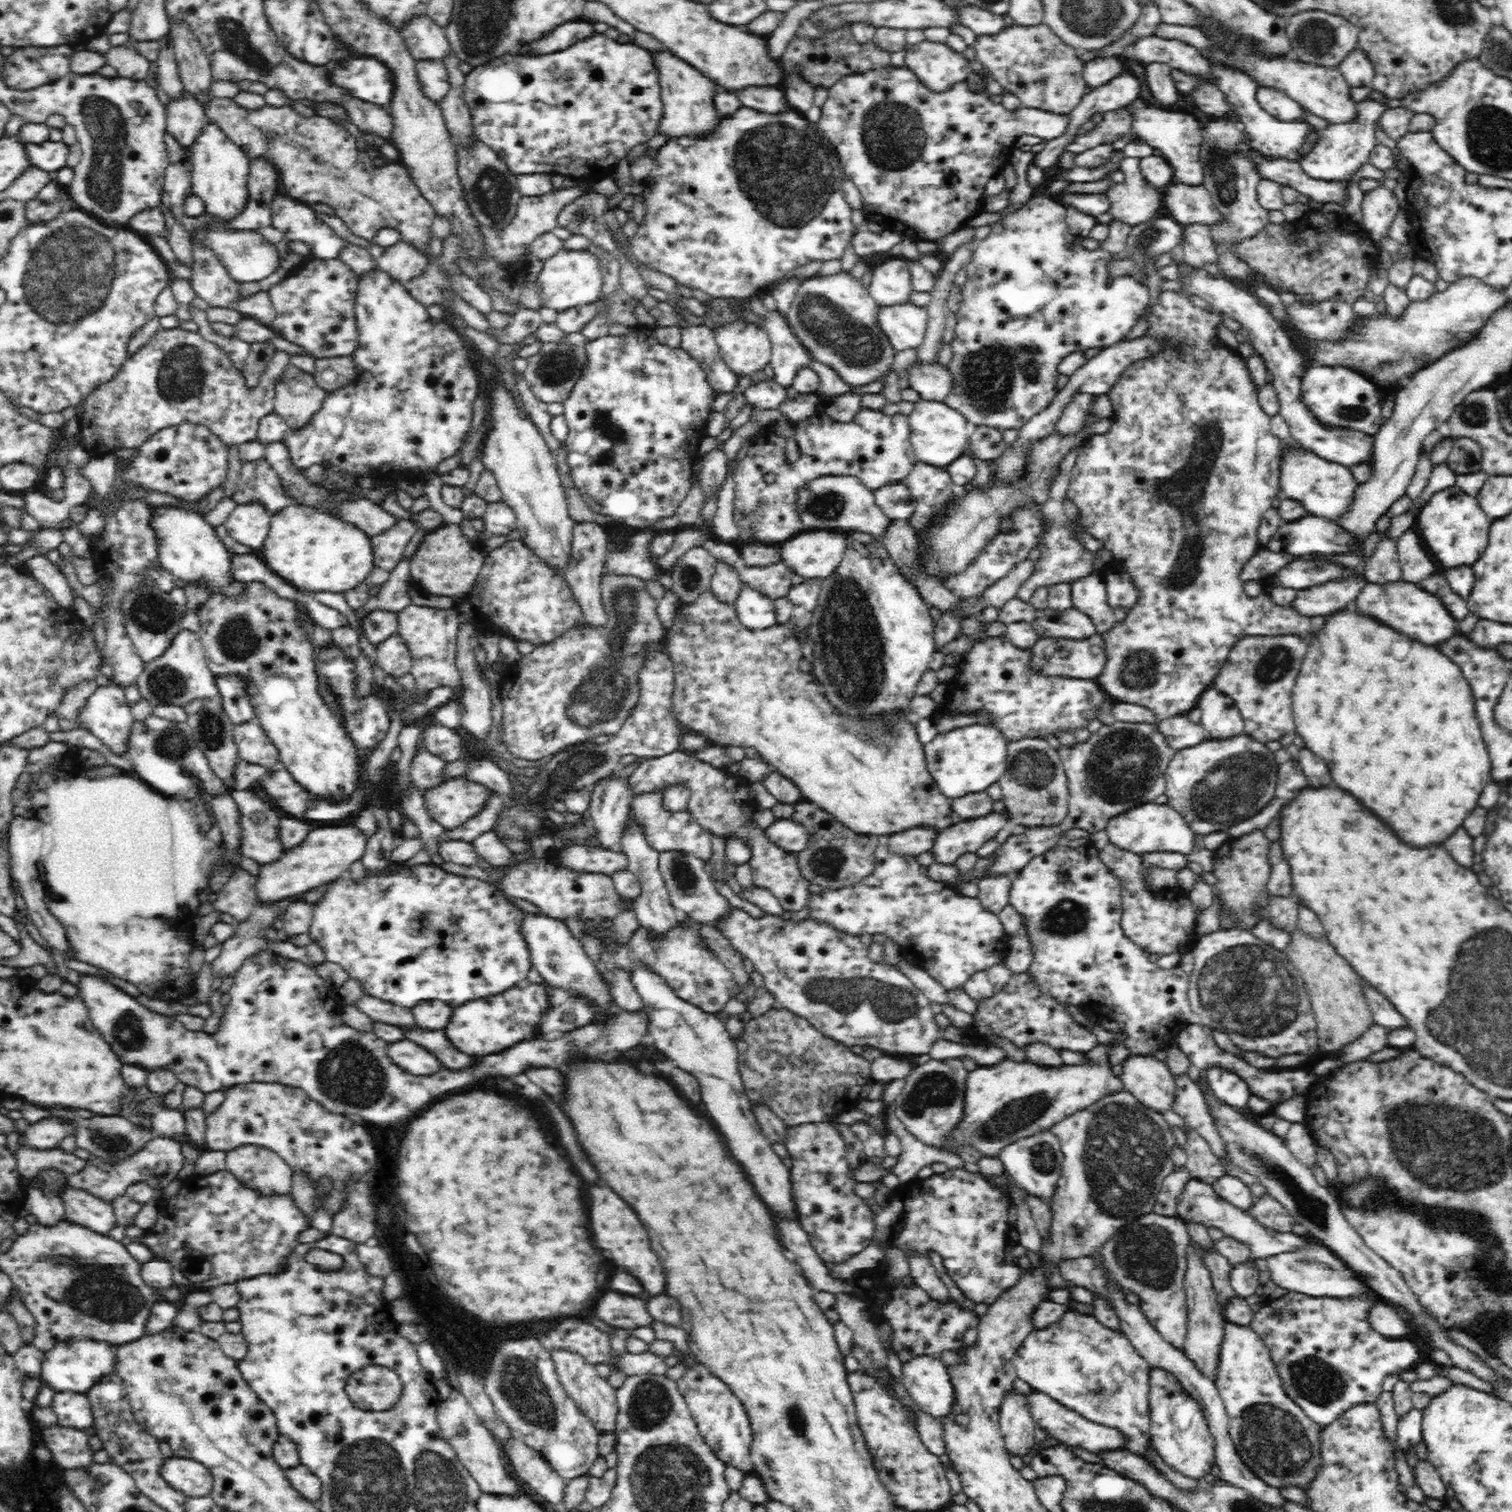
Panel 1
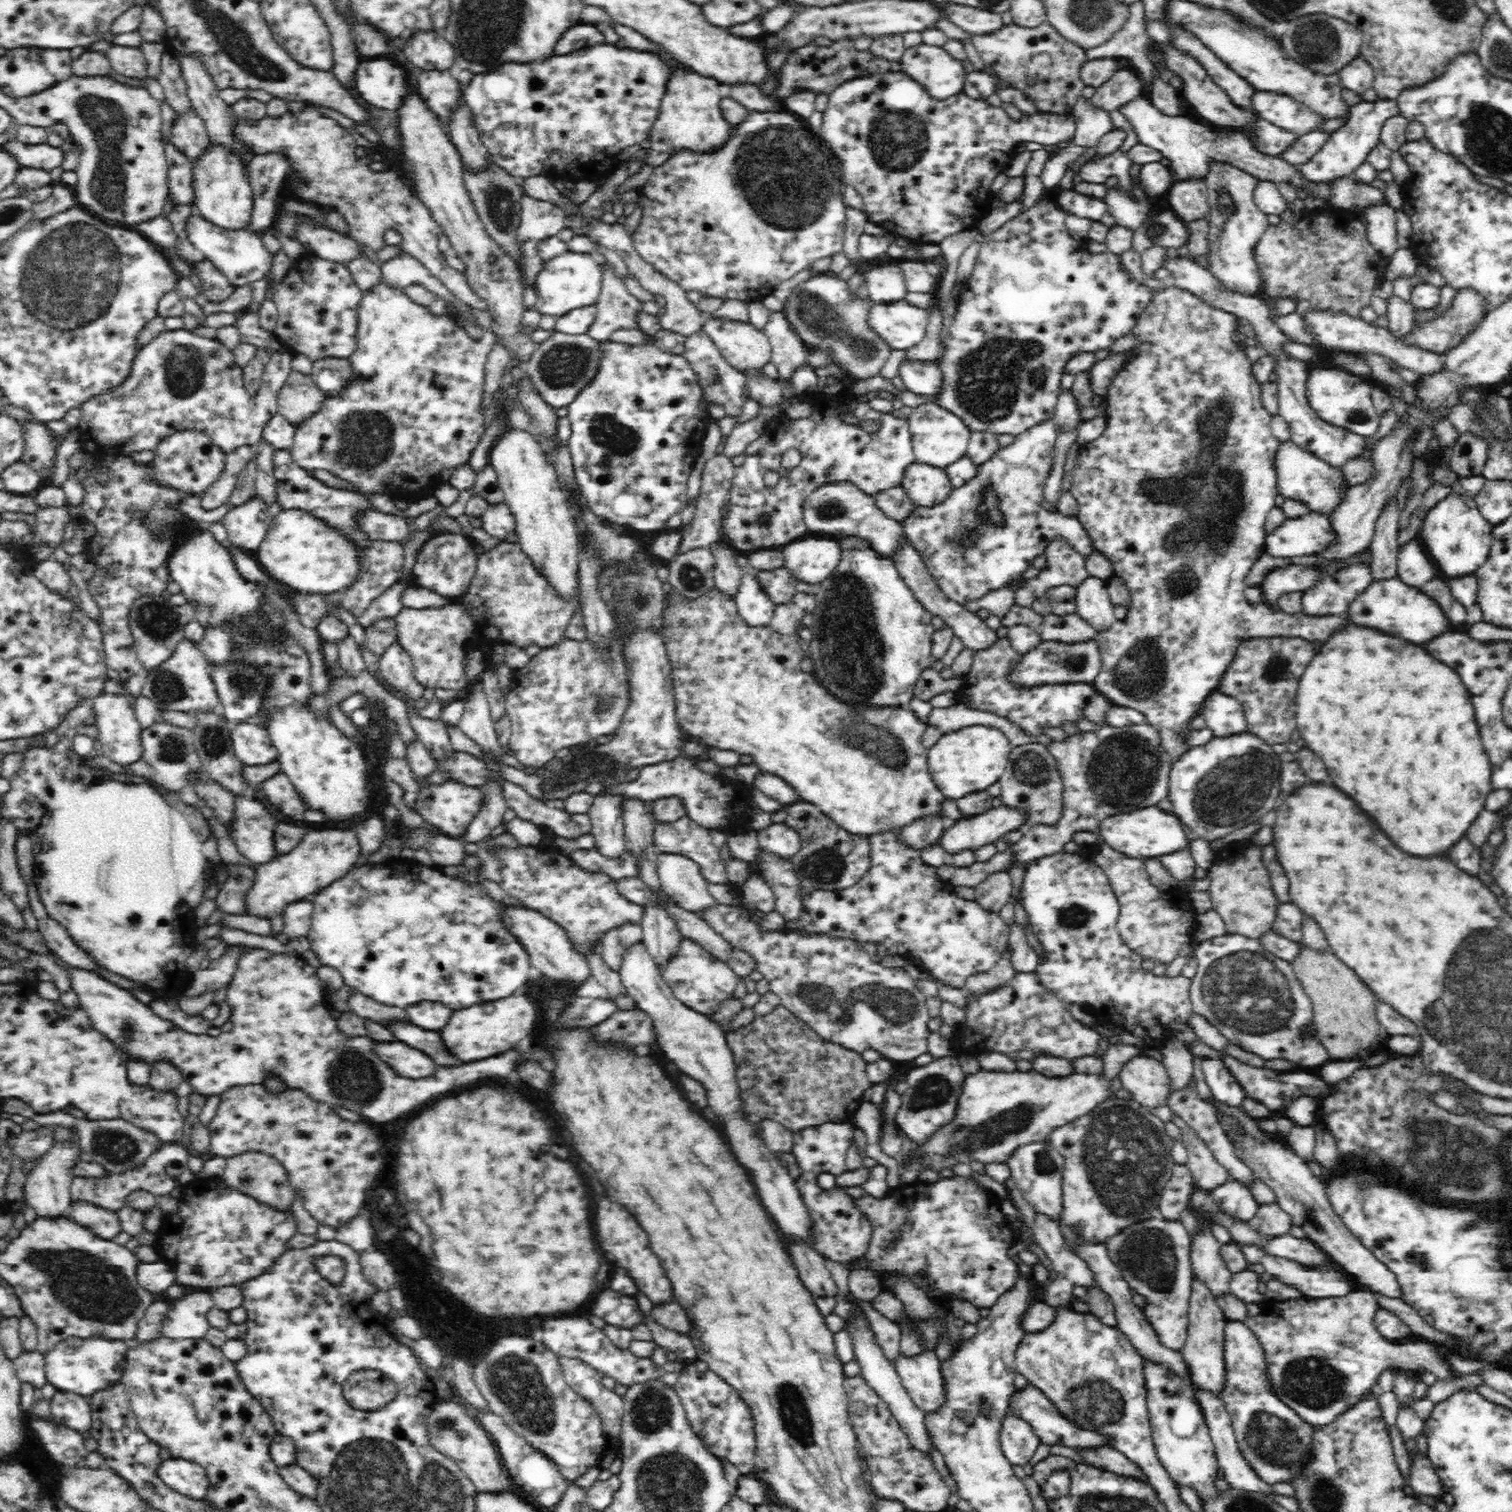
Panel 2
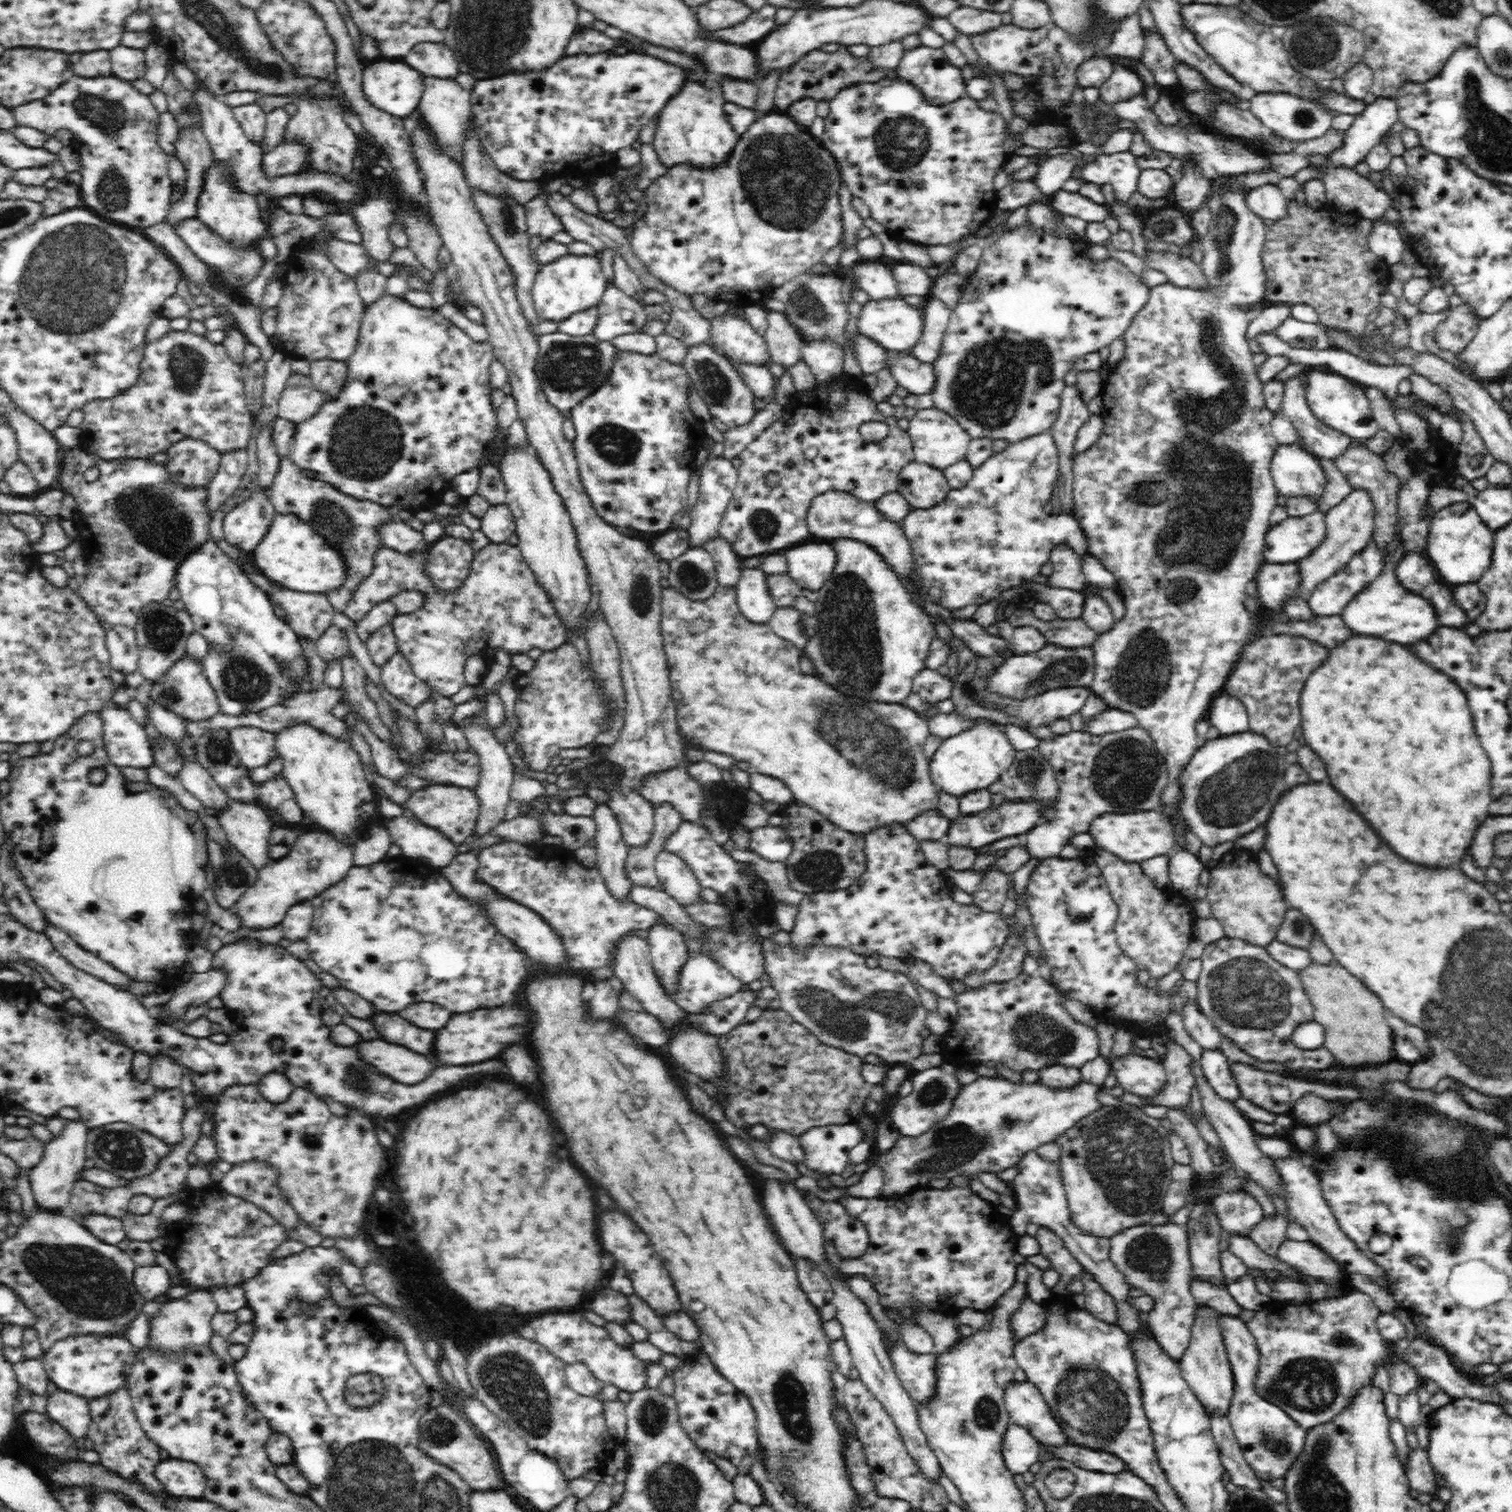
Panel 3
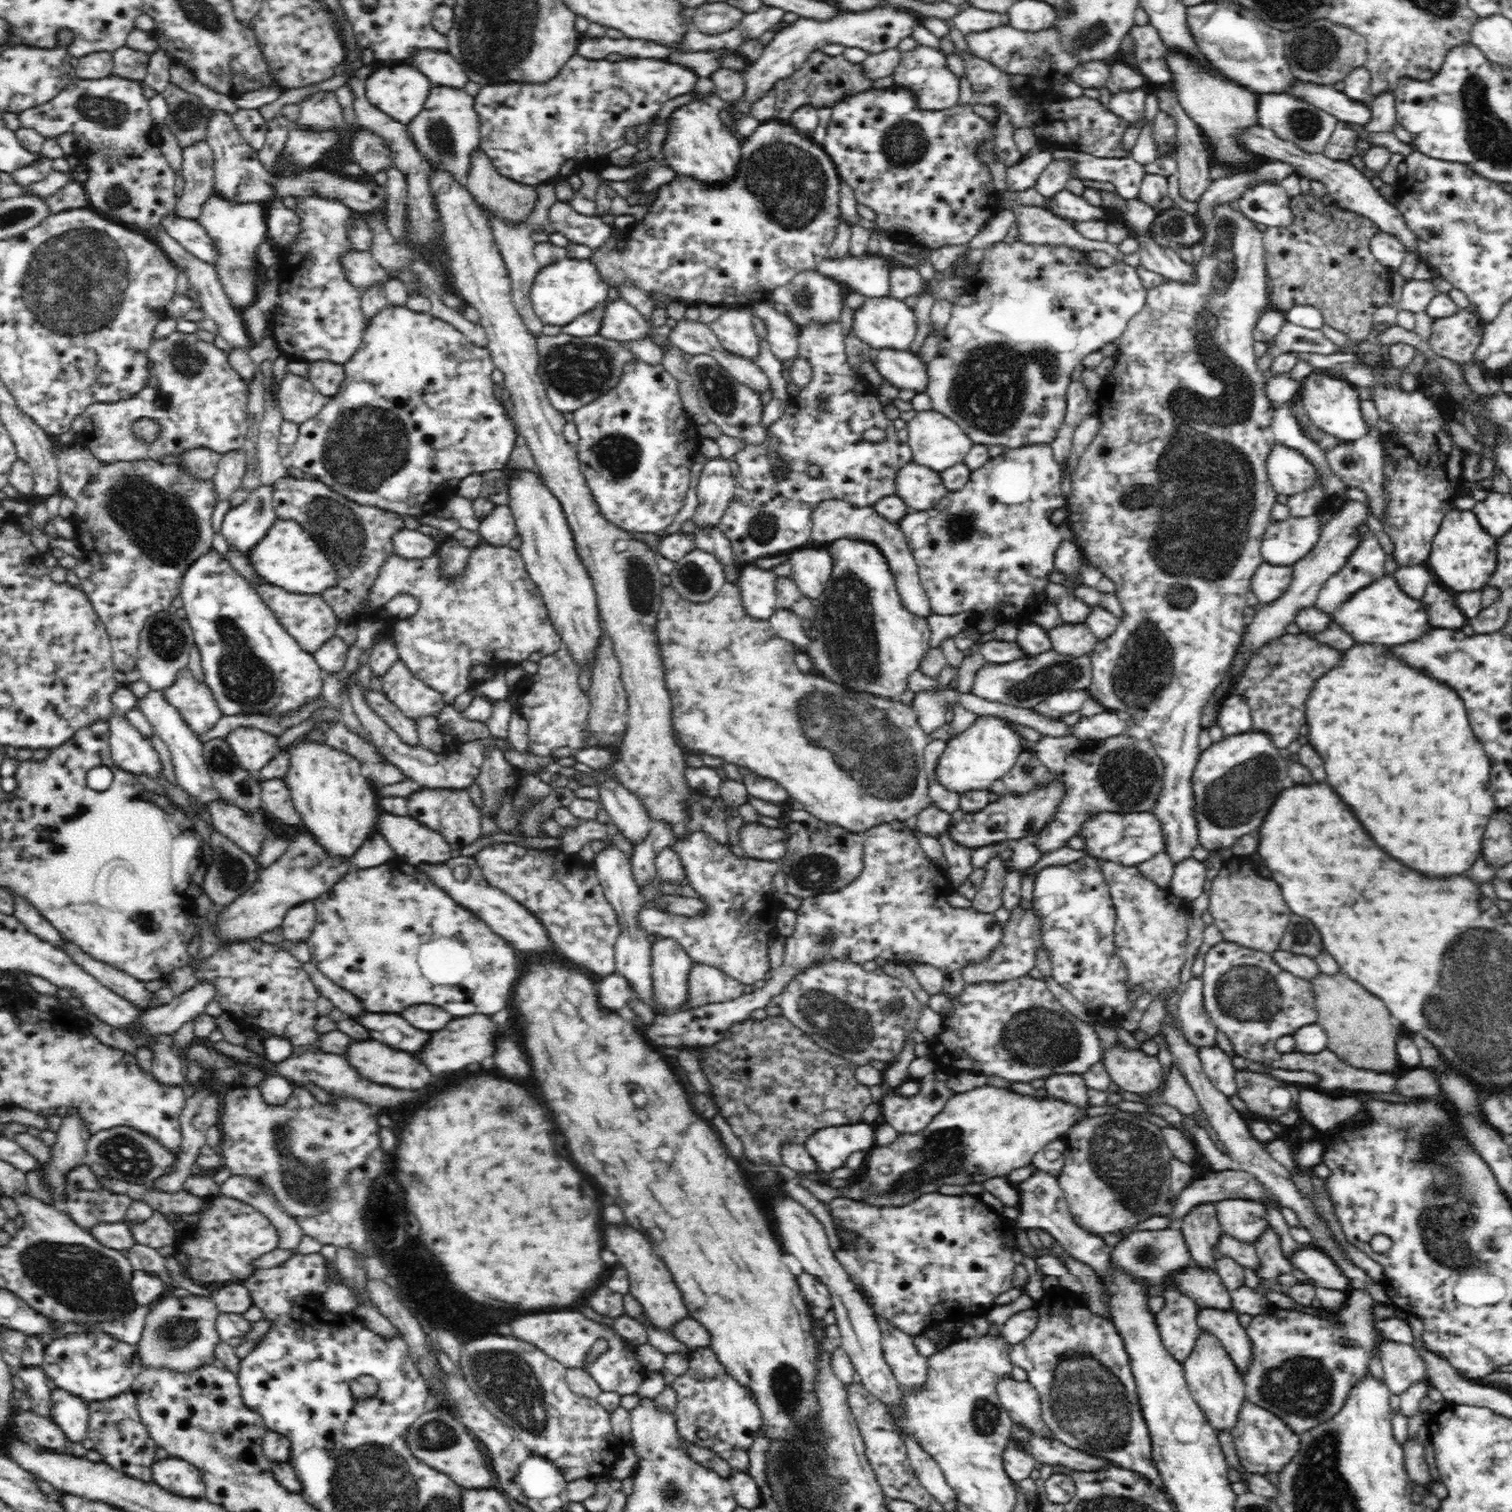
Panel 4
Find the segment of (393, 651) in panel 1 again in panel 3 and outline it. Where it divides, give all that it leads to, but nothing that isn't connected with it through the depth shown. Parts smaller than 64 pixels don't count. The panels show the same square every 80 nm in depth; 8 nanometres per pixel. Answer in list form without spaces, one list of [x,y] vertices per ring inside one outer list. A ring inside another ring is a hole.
[[[394,652],[390,658],[380,665],[383,692],[415,708],[426,699],[430,699],[432,691],[412,670],[410,661],[402,652]]]

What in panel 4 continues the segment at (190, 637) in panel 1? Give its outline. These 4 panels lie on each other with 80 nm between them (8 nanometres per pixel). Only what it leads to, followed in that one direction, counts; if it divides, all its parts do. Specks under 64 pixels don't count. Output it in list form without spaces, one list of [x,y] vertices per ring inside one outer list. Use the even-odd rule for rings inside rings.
[[[187,666],[180,667],[175,672],[173,683],[159,691],[196,734],[209,729],[222,715],[210,687],[200,682]]]

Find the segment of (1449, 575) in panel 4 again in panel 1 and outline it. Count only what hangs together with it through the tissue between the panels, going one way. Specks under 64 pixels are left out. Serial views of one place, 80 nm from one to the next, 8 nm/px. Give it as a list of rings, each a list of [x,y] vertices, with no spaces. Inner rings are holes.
[[[1458,485],[1439,490],[1420,507],[1414,528],[1444,568],[1470,565],[1486,550],[1490,522],[1478,499],[1464,492]]]

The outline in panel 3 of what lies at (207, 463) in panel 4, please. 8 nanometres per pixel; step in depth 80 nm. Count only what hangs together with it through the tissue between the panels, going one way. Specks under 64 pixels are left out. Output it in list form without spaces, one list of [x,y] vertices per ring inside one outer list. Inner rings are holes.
[[[184,437],[170,443],[166,450],[166,462],[162,462],[167,477],[187,489],[202,489],[207,487],[216,476],[221,465],[223,452],[216,450],[211,444],[199,438]]]

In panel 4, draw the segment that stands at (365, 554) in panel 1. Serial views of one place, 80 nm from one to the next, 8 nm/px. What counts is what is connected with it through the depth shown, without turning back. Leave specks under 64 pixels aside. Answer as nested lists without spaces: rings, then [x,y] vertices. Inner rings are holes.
[[[277,518],[266,537],[246,555],[264,583],[282,586],[284,590],[300,594],[321,594],[338,585],[339,572],[329,554],[320,548],[320,544],[302,524],[294,520]]]

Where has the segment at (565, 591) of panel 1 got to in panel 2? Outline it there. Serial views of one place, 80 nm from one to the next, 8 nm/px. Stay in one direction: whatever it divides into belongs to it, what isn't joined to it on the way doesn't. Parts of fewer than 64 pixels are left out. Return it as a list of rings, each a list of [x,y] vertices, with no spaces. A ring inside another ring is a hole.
[[[502,541],[491,550],[480,550],[476,576],[470,589],[459,597],[459,601],[460,606],[457,601],[442,608],[406,607],[395,616],[396,640],[412,658],[413,677],[424,689],[452,688],[461,691],[468,686],[466,675],[464,675],[464,659],[467,656],[467,647],[482,642],[480,639],[472,638],[485,638],[478,635],[481,628],[486,633],[486,637],[510,643],[521,649],[533,645],[540,649],[550,648],[564,638],[570,618],[579,607],[575,599],[568,599],[562,593],[558,593],[557,587],[542,574],[542,570],[538,570],[538,566],[534,565],[530,556],[522,551],[520,544],[506,541]]]

